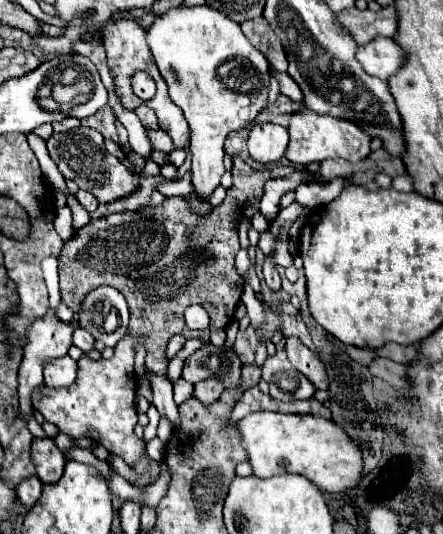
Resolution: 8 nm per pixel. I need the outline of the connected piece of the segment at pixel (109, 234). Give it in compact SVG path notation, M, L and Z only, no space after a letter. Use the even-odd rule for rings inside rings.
M234 157L234 167L232 167L232 177L234 177L234 187L228 191L226 199L222 205L212 209L212 215L204 217L200 213L190 211L188 203L180 197L168 197L162 205L158 207L146 207L136 213L114 213L96 221L90 221L82 229L74 233L70 241L64 243L62 255L58 257L58 273L60 273L60 297L62 301L74 311L80 311L80 303L86 297L88 291L100 287L100 285L110 285L116 287L128 307L130 313L134 315L134 323L130 323L128 333L134 337L140 337L142 343L146 345L146 367L152 373L166 375L166 345L172 335L184 335L184 337L198 337L202 341L210 341L210 329L226 329L226 325L234 319L236 305L242 295L244 279L238 275L234 267L234 257L240 249L238 243L238 233L234 219L240 215L244 203L250 197L262 197L264 193L264 183L272 177L286 177L294 173L294 167L276 167L276 169L252 169L248 163L244 163L240 157ZM188 305L202 305L208 315L210 315L210 329L208 331L192 331L186 329L184 323L184 309Z

